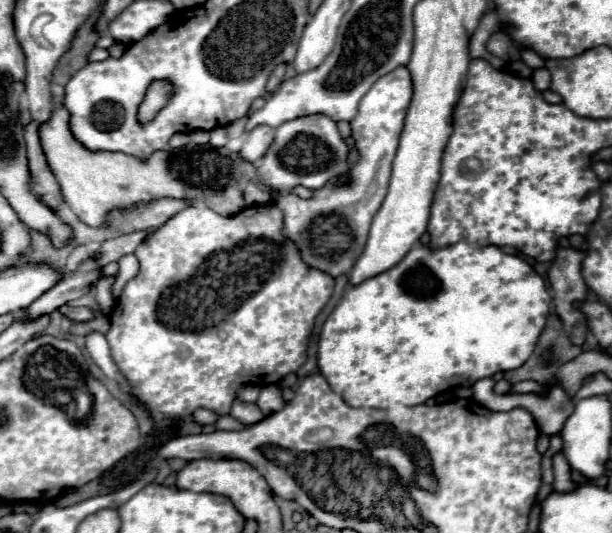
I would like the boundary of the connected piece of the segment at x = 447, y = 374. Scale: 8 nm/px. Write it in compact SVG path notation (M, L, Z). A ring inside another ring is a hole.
M460 241L456 245L436 249L436 251L430 247L424 247L424 245L416 245L414 249L410 249L410 253L396 267L392 267L392 269L372 277L372 279L366 279L358 287L346 289L342 303L330 313L330 317L326 319L326 323L322 327L320 341L318 341L318 369L328 379L332 391L336 391L352 407L388 409L392 405L420 405L420 403L426 403L428 399L432 399L440 391L448 391L452 387L470 387L474 381L478 381L482 377L492 377L498 371L510 371L510 369L520 367L534 351L536 339L546 323L550 303L552 303L552 299L546 291L542 277L526 261L522 261L516 255L506 255L494 245L480 247L480 245L470 245L470 243ZM410 271L424 271L420 275L420 277L424 277L424 279L420 279L420 293L412 291L406 283L406 277L410 275Z

